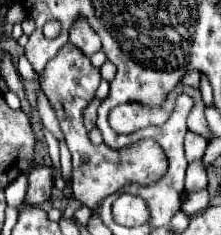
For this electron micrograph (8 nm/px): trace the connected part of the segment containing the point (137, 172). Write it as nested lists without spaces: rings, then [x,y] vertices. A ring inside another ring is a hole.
[[[65,44],[57,52],[57,56],[47,62],[45,72],[41,74],[41,90],[49,98],[51,106],[55,108],[55,112],[59,116],[67,148],[71,150],[71,156],[73,156],[73,184],[71,184],[73,196],[87,208],[95,208],[95,204],[99,204],[99,200],[121,190],[127,184],[157,182],[159,178],[165,176],[165,172],[169,168],[163,148],[151,138],[139,140],[139,142],[129,144],[127,148],[119,148],[119,150],[109,148],[105,144],[95,146],[89,140],[87,128],[83,124],[83,110],[95,98],[99,80],[101,80],[99,70],[93,68],[89,58],[83,52],[79,52],[79,48],[75,48],[73,44]]]

